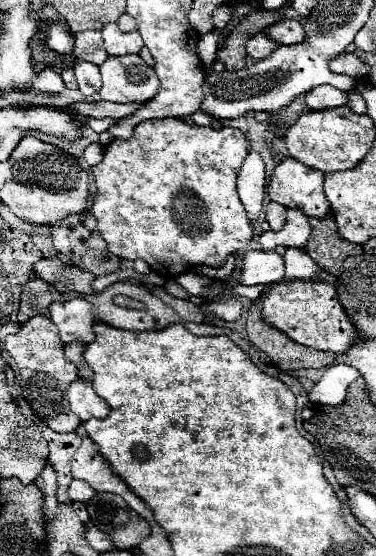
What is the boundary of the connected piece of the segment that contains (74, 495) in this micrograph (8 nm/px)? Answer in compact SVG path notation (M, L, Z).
M74 479L68 487L68 497L72 501L88 501L90 497L94 495L94 489L86 483L86 481L80 481L80 479Z

